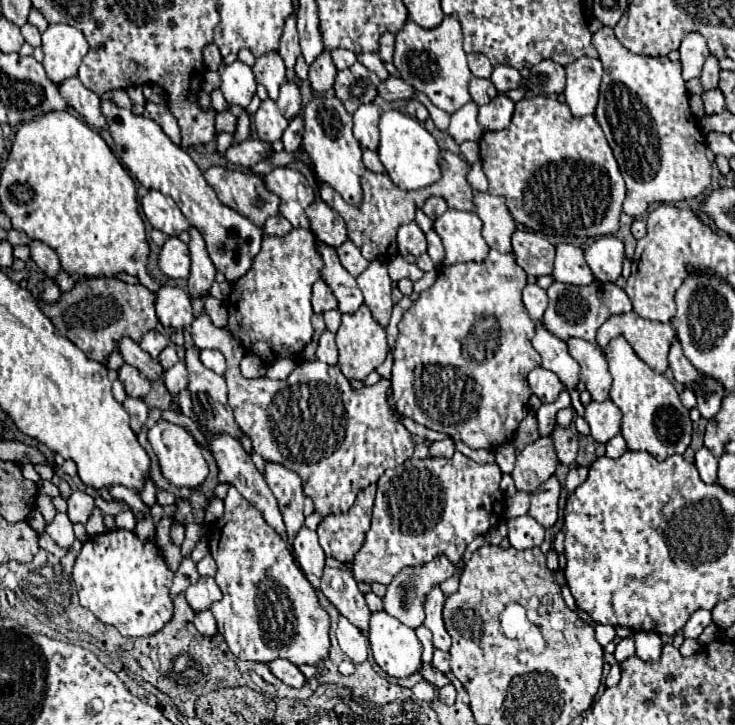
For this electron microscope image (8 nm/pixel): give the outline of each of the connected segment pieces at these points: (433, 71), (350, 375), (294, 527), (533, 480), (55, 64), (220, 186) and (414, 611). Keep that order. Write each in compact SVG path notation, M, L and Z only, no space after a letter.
M444 17L436 29L422 29L408 19L404 29L396 35L394 65L406 83L422 91L438 109L450 115L472 99L468 93L468 81L472 79L472 73L462 49L460 23L454 17Z
M362 305L352 315L342 315L342 325L336 331L336 345L338 345L338 353L340 353L338 365L348 381L354 381L354 379L364 381L368 377L368 373L372 373L378 365L382 365L388 355L386 329L372 319L372 313L366 305Z
M266 463L264 473L268 487L272 489L274 497L278 499L280 511L284 515L284 523L288 529L288 539L292 541L300 527L304 525L304 493L302 493L302 481L298 473L292 473L276 463Z
M540 437L538 441L526 445L518 453L516 467L512 471L516 489L532 493L540 483L548 481L554 475L556 465L558 457L552 437Z
M50 25L42 33L44 69L54 85L60 85L68 77L78 75L82 57L88 53L88 43L80 29L70 25Z
M210 167L204 171L204 177L224 205L248 217L254 225L262 227L268 217L278 215L280 197L266 189L260 175L228 167Z
M434 557L432 561L418 565L418 567L404 567L400 573L396 573L396 577L392 579L392 583L388 585L388 591L384 595L384 611L392 617L396 617L398 621L402 621L404 625L416 629L422 625L424 621L424 599L426 595L442 581L446 581L448 577L452 577L456 571L456 565L450 563L446 557Z

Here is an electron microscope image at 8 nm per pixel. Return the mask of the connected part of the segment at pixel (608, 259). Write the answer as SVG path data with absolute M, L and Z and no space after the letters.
M614 235L598 237L586 249L586 263L590 265L592 273L598 281L616 281L622 273L622 259L624 259L624 243Z

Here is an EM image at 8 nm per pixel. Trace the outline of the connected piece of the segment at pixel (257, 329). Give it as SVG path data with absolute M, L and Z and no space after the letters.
M292 229L284 237L264 235L262 249L254 257L250 271L232 285L232 293L226 299L228 323L224 329L228 329L236 339L240 339L240 343L248 353L254 353L268 365L272 365L282 357L300 361L304 347L312 341L314 329L310 325L310 319L314 311L310 305L310 297L312 297L312 283L320 279L320 269L322 269L322 261L320 255L316 253L314 241L316 241L314 235L306 229Z

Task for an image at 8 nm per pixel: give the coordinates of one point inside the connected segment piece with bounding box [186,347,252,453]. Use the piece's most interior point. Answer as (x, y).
(208, 390)

